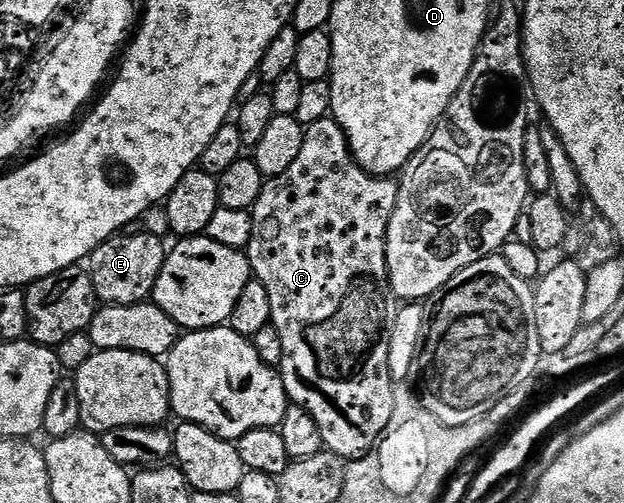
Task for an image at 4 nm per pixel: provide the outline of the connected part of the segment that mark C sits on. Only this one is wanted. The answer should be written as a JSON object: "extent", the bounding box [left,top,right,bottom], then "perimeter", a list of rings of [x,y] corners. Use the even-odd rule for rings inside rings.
{"extent":[247,115,399,462],"perimeter":[[[328,115],[319,122],[306,127],[303,146],[299,149],[295,162],[291,162],[291,167],[283,170],[283,174],[266,179],[263,194],[259,194],[259,202],[255,202],[251,210],[253,233],[247,249],[249,271],[255,279],[263,282],[263,287],[267,290],[267,298],[271,298],[271,325],[282,339],[283,354],[279,371],[285,393],[292,403],[303,406],[303,410],[307,410],[307,414],[315,418],[319,426],[319,434],[323,434],[326,449],[339,454],[347,462],[360,461],[361,457],[372,452],[378,440],[384,437],[387,422],[391,422],[395,385],[391,378],[391,370],[387,370],[387,350],[391,342],[391,330],[397,317],[399,301],[391,290],[385,257],[385,239],[387,238],[387,226],[391,222],[391,214],[397,205],[397,185],[396,179],[387,176],[372,176],[370,172],[359,166],[359,162],[355,162],[343,130],[337,125],[332,115]]]}

